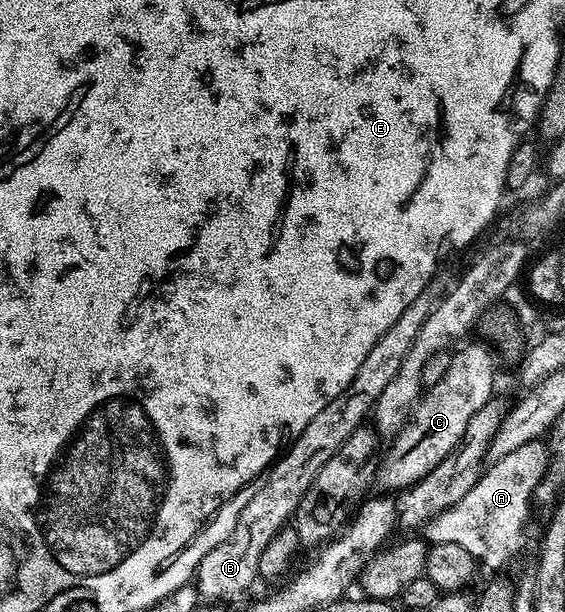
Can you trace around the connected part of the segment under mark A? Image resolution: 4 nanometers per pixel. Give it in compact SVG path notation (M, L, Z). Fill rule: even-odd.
M538 440L529 444L521 444L521 448L509 452L509 456L501 456L501 460L490 463L486 467L488 470L483 475L472 481L471 487L441 516L437 516L424 526L421 534L428 543L431 544L457 544L469 552L469 556L475 558L476 563L488 566L491 570L499 570L502 566L507 566L523 550L523 537L527 534L527 517L531 514L531 497L535 494L535 489L544 485L549 469L549 446L546 441Z

